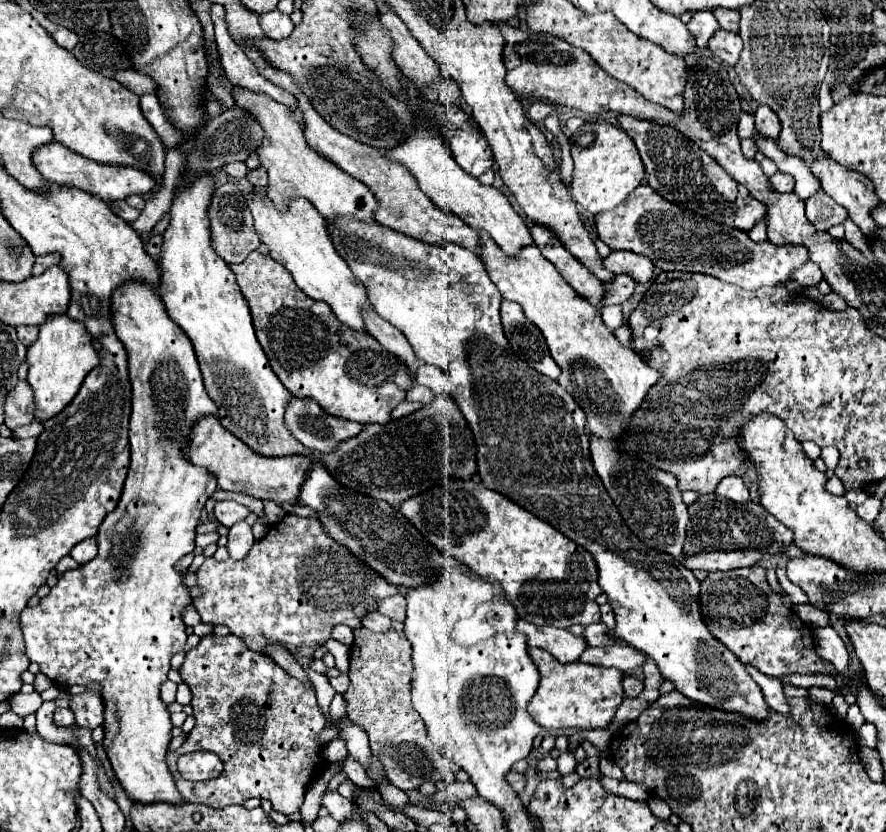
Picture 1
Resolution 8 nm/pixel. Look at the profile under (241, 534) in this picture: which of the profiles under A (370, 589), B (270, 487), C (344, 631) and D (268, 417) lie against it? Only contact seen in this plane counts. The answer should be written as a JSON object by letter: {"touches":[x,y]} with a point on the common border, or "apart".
{"A":{"touches":[244,556]},"B":"apart","C":"apart","D":"apart"}

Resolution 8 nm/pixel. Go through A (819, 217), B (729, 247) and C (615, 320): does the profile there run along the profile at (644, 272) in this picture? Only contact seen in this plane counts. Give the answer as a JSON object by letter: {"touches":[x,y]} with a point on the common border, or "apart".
{"A":"apart","B":{"touches":[637,254]},"C":"apart"}

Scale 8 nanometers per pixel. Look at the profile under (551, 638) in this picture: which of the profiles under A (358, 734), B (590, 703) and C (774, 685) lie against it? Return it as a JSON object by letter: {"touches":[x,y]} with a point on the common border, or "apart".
{"A":"apart","B":{"touches":[552,655]},"C":"apart"}

